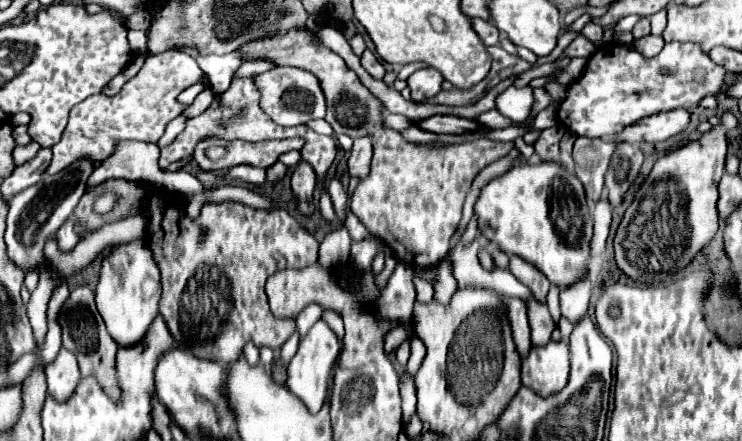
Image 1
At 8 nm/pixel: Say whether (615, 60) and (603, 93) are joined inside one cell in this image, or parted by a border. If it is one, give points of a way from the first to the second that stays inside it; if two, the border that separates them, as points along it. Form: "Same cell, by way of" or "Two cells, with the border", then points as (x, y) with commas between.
Same cell, by way of (608, 77)

